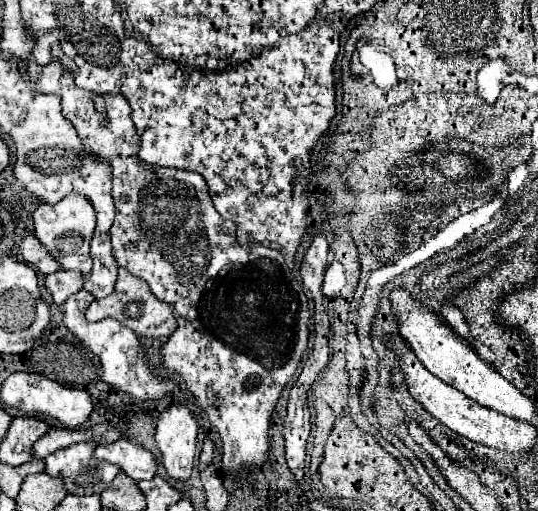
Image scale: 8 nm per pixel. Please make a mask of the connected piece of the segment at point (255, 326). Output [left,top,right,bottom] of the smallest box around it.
[29,61,309,473]

